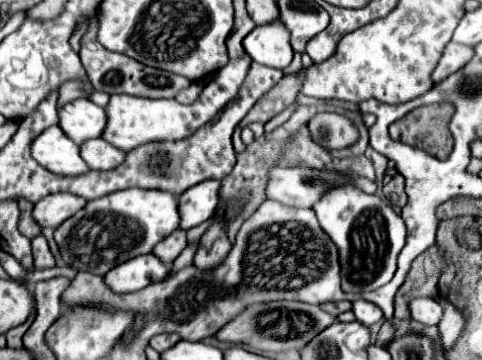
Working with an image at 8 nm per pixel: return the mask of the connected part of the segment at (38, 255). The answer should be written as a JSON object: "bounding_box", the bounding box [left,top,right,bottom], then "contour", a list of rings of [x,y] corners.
{"bounding_box":[33,236,55,270],"contour":[[[43,236],[33,238],[33,260],[35,260],[35,268],[37,270],[41,270],[41,268],[53,268],[55,266],[53,254],[49,252],[47,240]]]}

